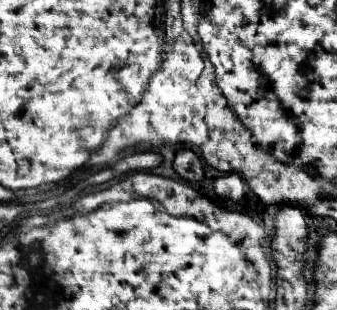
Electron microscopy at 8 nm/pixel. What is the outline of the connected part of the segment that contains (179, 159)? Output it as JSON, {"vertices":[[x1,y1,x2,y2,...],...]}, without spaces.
{"vertices":[[181,149,181,151,177,151,175,161,173,161,173,169,179,173,181,179,185,179,185,181,189,181,189,183,199,183,199,181,203,181,203,177,205,177,201,159,199,159,191,149]]}

